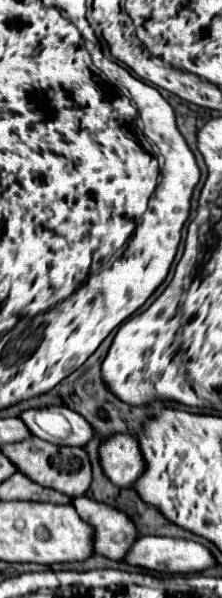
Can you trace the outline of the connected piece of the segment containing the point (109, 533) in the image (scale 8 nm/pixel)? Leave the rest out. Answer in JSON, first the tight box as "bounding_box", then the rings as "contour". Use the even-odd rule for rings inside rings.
{"bounding_box":[72,497,138,561],"contour":[[[76,497],[72,499],[72,505],[80,519],[92,525],[96,533],[92,545],[94,553],[120,561],[130,549],[132,541],[138,539],[134,523],[122,511],[88,497]]]}

